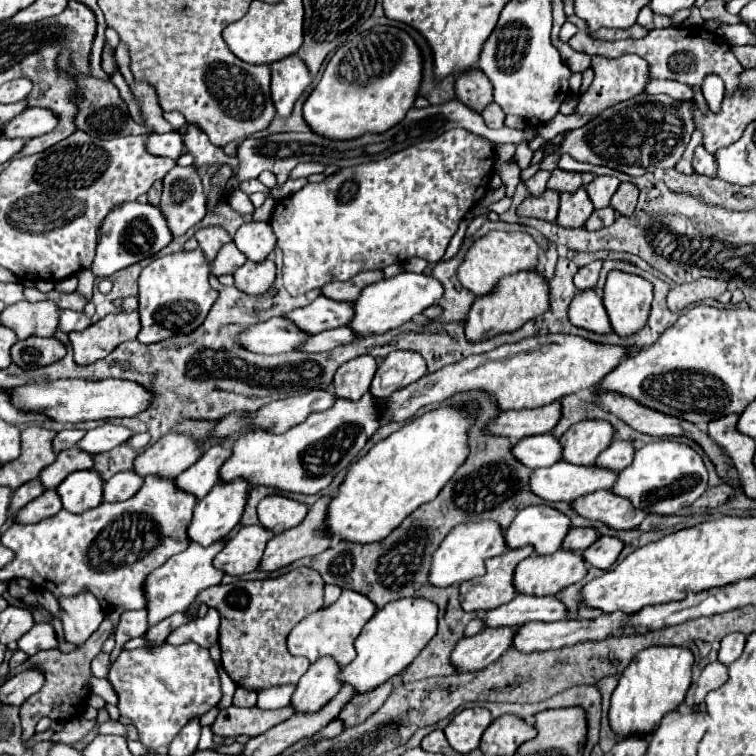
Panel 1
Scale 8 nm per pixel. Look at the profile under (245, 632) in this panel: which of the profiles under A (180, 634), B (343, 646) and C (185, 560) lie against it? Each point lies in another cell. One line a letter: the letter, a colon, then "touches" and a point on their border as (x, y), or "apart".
A: touches (220, 621)
B: touches (290, 632)
C: touches (199, 593)

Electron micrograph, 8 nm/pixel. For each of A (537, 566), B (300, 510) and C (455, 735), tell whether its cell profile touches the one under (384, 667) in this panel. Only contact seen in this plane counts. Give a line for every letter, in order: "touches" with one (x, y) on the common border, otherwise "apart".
A: apart
B: apart
C: apart

